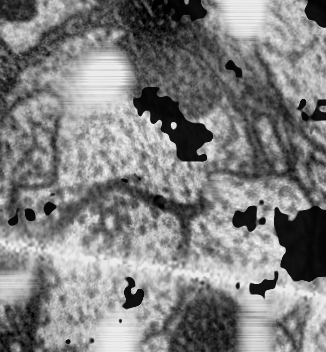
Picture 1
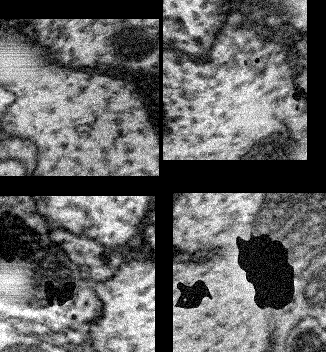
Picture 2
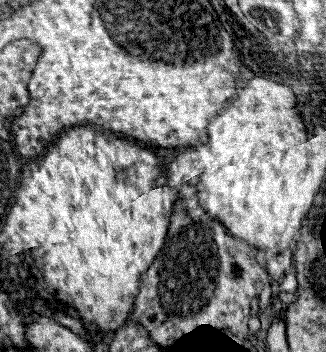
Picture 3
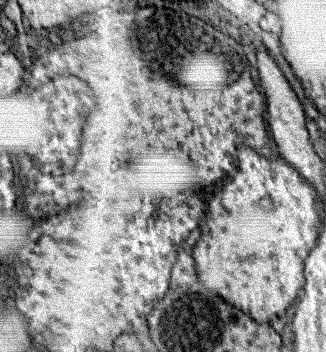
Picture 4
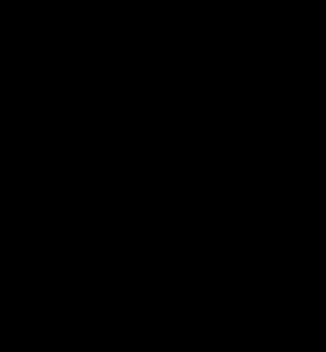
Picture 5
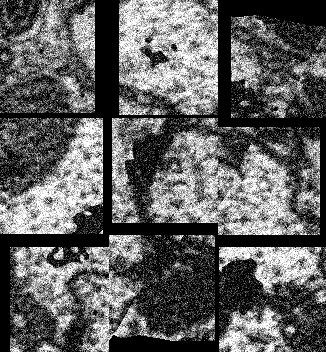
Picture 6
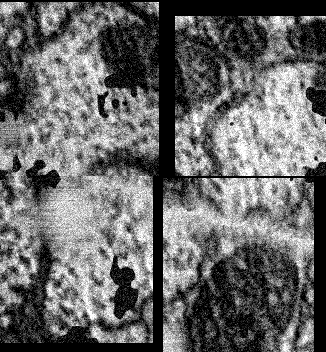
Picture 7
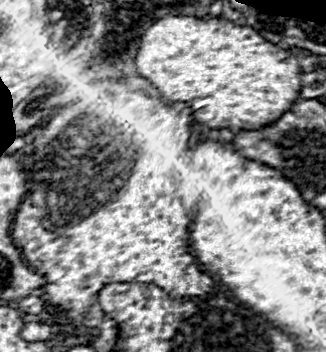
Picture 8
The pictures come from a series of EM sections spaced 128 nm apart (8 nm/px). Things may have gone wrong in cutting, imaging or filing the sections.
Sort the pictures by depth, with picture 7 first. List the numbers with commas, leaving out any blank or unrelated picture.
7, 2, 6, 8, 3, 1, 4

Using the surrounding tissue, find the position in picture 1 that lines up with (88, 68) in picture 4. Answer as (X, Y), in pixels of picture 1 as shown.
(59, 80)

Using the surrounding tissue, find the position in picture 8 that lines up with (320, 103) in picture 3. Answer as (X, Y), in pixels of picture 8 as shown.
(178, 3)

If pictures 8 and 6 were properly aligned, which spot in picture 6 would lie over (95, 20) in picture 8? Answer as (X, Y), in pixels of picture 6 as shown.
(47, 3)

